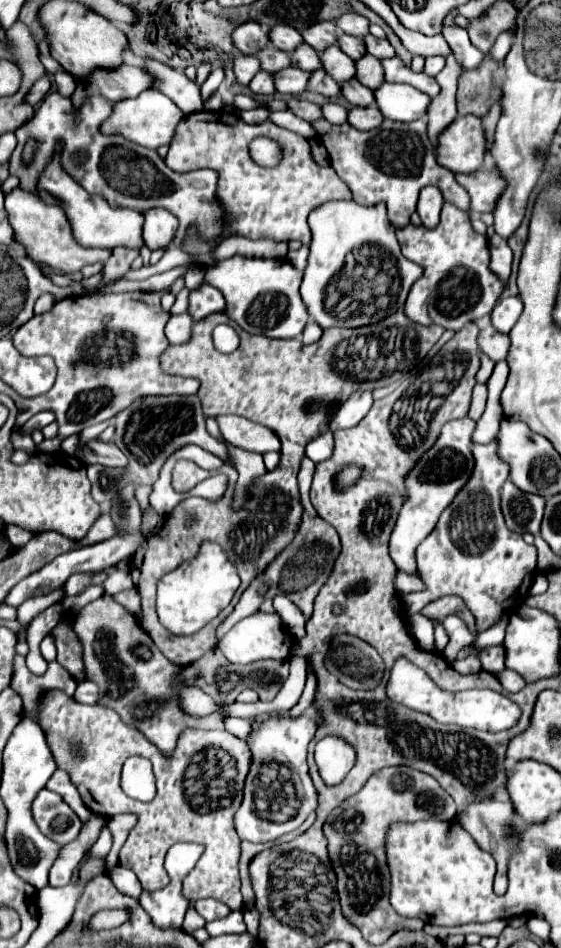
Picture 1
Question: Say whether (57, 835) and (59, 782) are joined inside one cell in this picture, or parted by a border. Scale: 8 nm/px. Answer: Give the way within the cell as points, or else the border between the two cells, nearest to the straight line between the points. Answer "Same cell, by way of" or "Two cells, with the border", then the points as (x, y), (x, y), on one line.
Two cells, with the border (45, 788), (61, 795), (62, 799), (74, 810), (74, 813), (76, 813), (84, 825)

